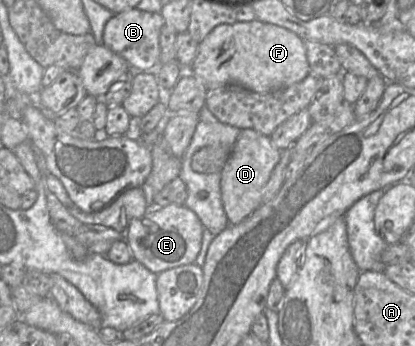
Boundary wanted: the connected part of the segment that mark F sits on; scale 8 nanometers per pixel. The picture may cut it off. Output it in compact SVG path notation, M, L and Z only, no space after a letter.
M257 20L220 24L199 43L197 55L190 68L185 69L198 77L208 89L224 84L238 84L256 93L270 93L289 87L305 79L310 73L305 41L292 31Z

